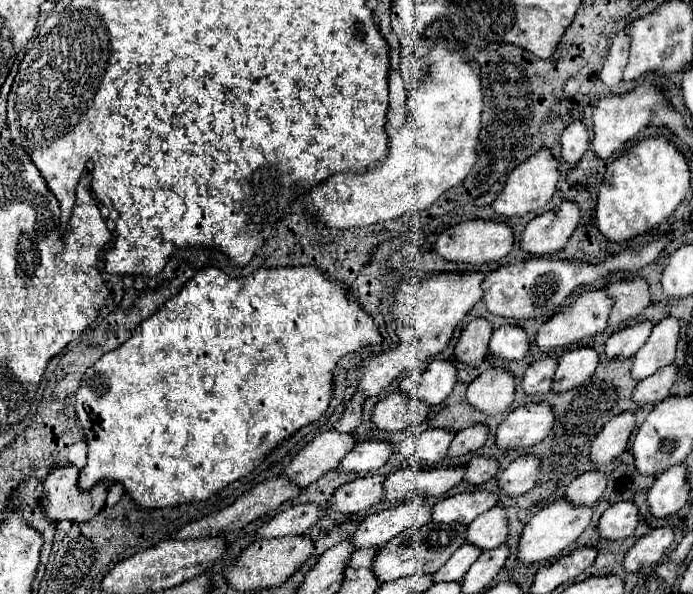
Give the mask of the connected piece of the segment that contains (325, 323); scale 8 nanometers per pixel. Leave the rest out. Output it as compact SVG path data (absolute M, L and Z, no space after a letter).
M217 267L201 269L193 279L189 279L183 289L171 297L153 317L145 319L133 333L131 339L127 339L117 349L105 353L95 365L91 365L81 381L81 387L75 395L75 411L77 419L83 425L85 441L89 445L87 465L79 473L79 487L91 489L99 481L111 481L111 483L123 483L125 491L135 499L137 505L147 509L159 509L159 507L175 507L179 503L187 501L203 501L215 493L219 493L225 485L231 481L249 475L257 463L265 459L269 451L273 451L279 441L293 435L297 429L309 425L311 421L319 419L325 409L329 407L331 399L331 371L339 357L345 353L359 351L367 345L381 343L383 337L375 327L373 317L363 309L363 305L357 301L357 297L351 295L349 287L341 281L333 281L325 277L325 273L317 267L273 267L273 269L257 269L247 277L231 277L225 271Z

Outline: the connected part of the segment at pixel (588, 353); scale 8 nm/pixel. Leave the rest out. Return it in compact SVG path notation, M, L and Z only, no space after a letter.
M579 347L565 351L559 357L559 365L553 377L553 393L567 393L587 381L599 363L599 353L591 347Z

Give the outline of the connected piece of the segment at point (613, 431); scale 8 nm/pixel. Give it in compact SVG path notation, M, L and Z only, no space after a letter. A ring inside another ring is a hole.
M623 413L623 417L615 417L607 421L603 431L595 437L589 453L589 461L597 467L609 465L615 461L629 443L629 435L635 429L635 417L633 413Z

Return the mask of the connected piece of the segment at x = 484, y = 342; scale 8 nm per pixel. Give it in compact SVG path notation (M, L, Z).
M475 319L471 321L457 345L455 345L455 363L463 363L463 365L481 365L483 359L487 357L487 347L489 347L489 337L493 333L493 327L489 325L489 321L485 319Z

